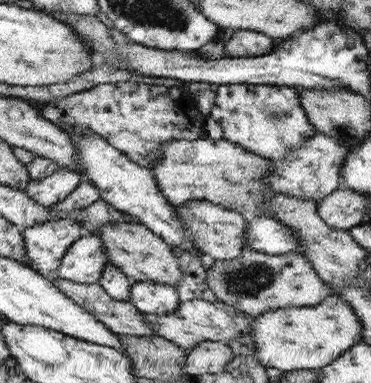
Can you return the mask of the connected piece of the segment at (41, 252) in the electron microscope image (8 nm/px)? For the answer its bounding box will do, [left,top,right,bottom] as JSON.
[23,216,85,277]

